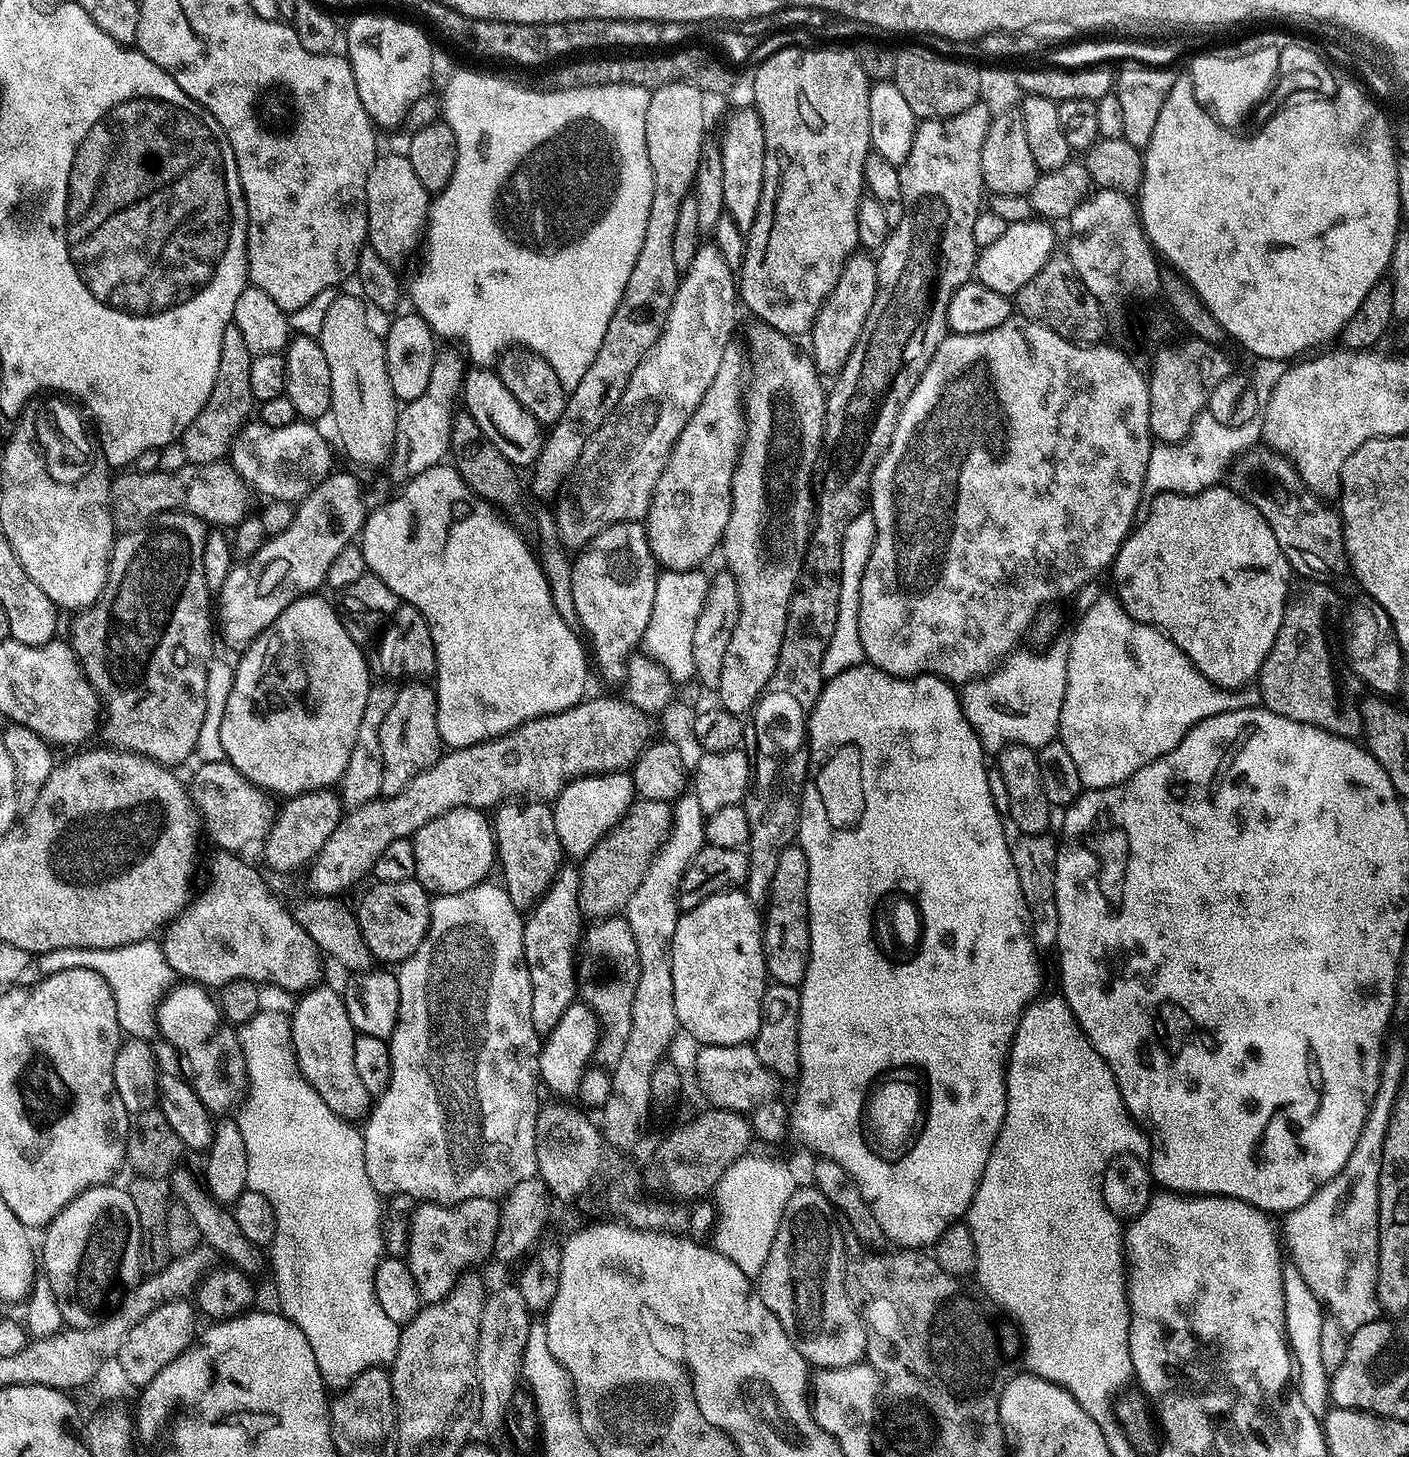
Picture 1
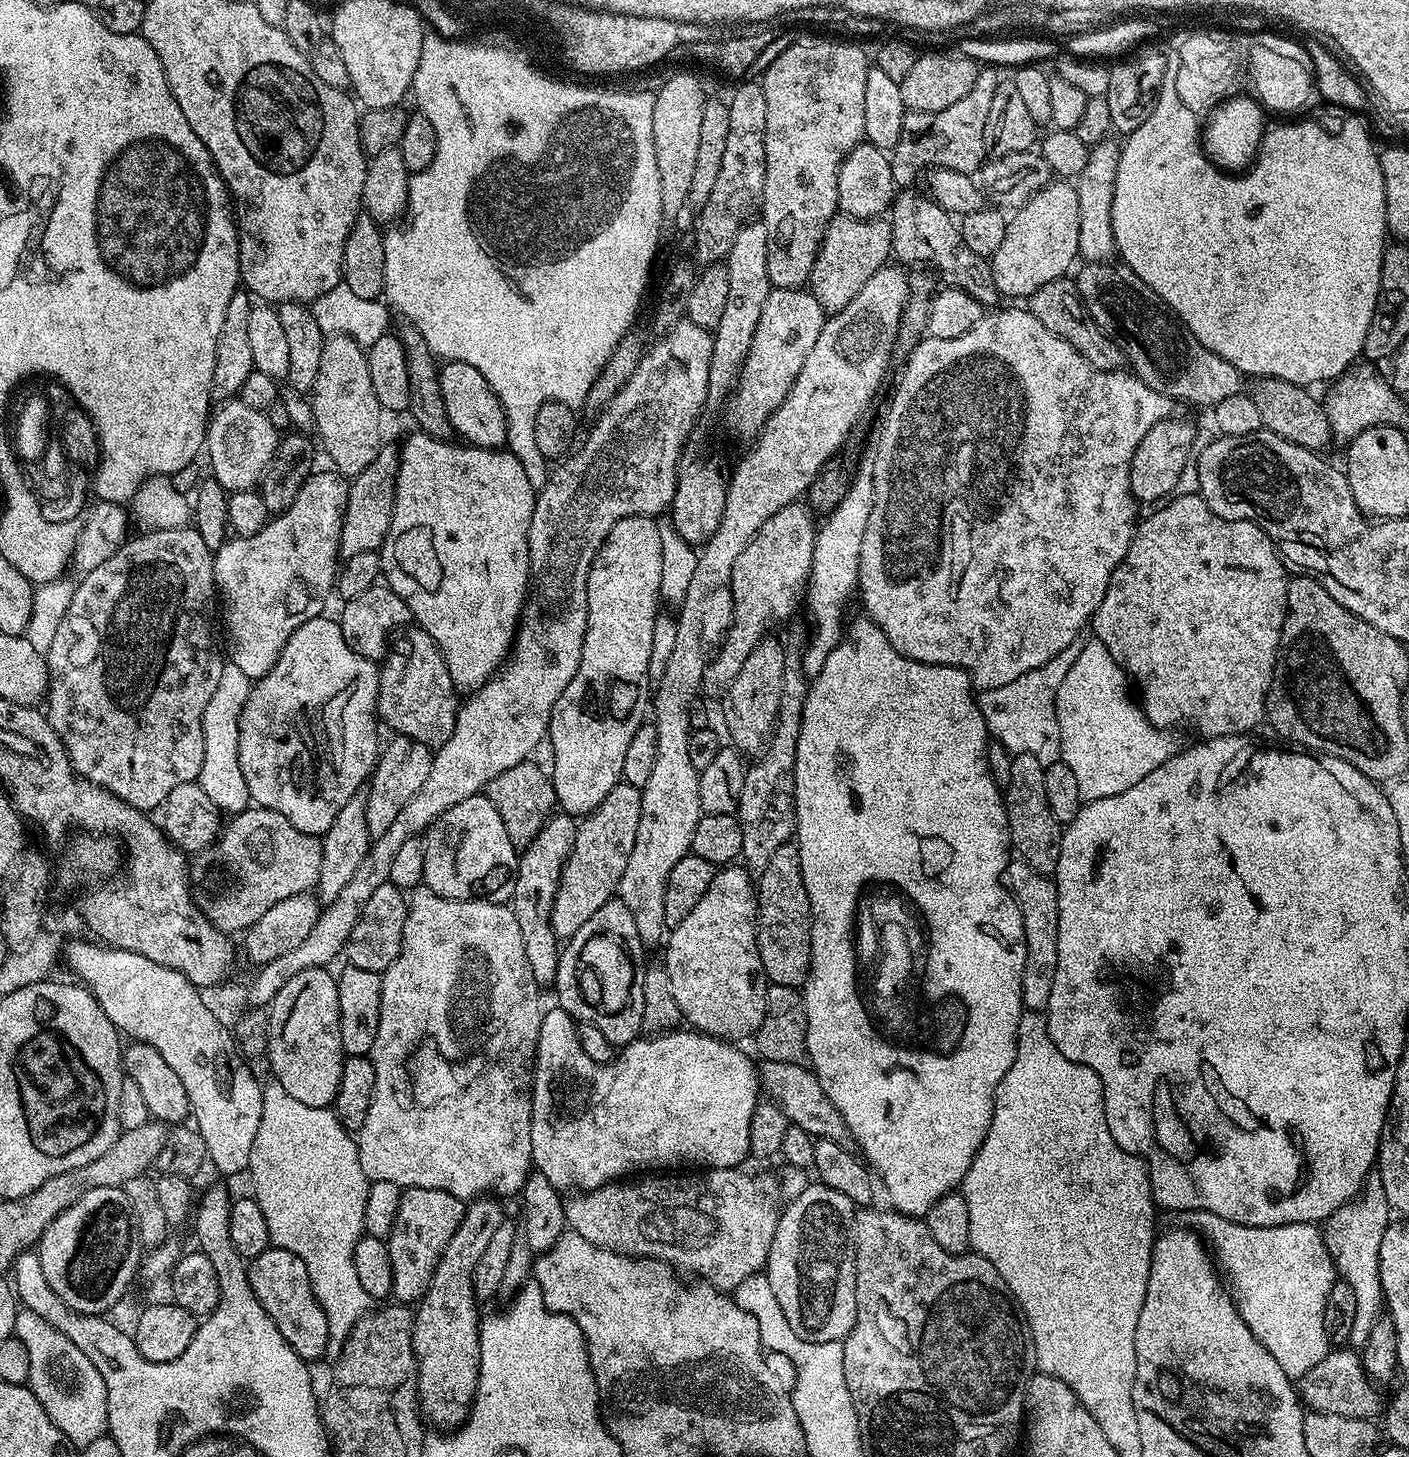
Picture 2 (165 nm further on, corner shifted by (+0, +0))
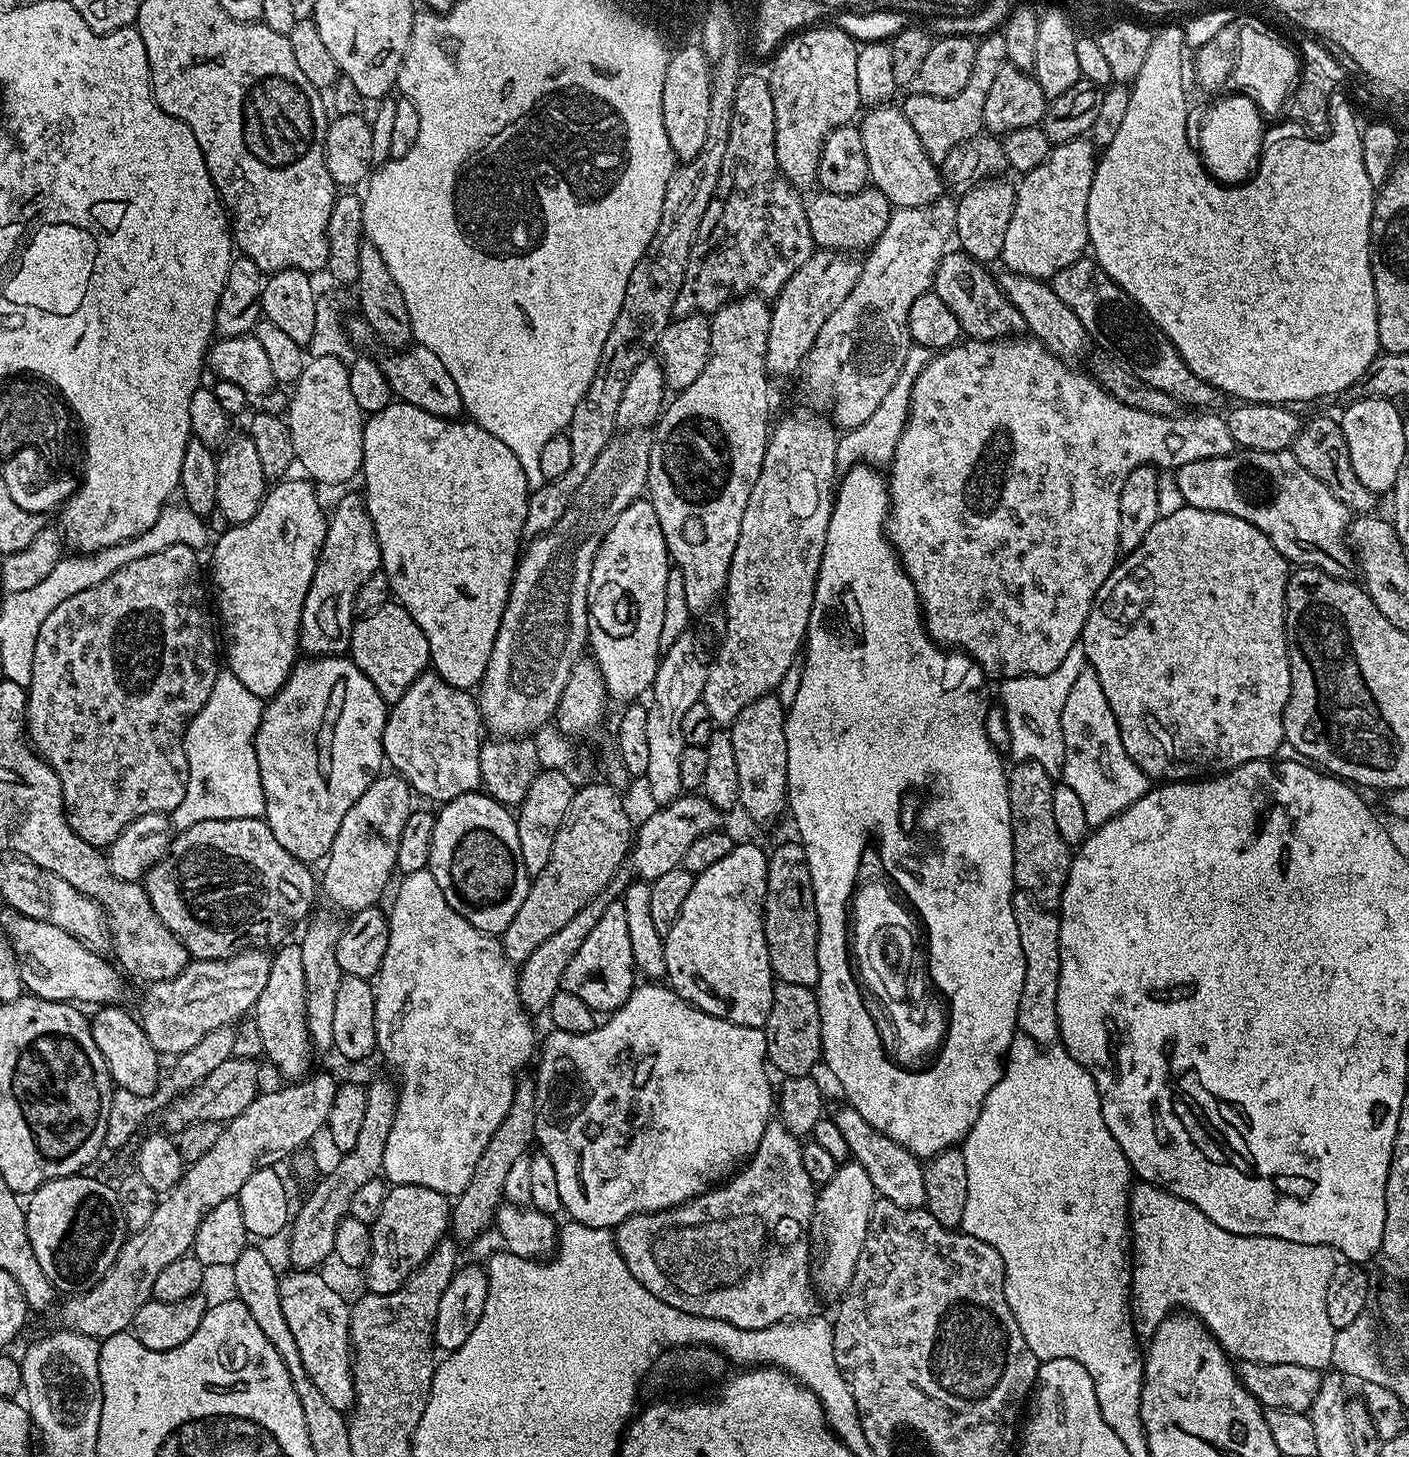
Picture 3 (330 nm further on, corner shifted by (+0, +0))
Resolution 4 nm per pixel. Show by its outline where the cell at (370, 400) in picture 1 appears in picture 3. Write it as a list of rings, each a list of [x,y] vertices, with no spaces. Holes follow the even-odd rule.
[[[312,356],[297,378],[290,392],[286,419],[290,438],[294,442],[294,450],[299,467],[304,467],[309,477],[317,485],[344,484],[361,475],[364,466],[362,454],[362,438],[364,437],[364,421],[366,413],[358,406],[354,399],[354,390],[350,390],[349,365],[336,357]]]

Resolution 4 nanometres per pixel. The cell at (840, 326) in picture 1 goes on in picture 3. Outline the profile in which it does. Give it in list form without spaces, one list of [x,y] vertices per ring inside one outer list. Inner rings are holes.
[[[871,186],[863,188],[858,194],[830,194],[821,191],[819,195],[813,198],[812,204],[810,200],[807,210],[812,243],[820,250],[856,254],[859,248],[871,249],[882,230],[886,230],[894,211],[894,205],[886,198],[886,194]]]

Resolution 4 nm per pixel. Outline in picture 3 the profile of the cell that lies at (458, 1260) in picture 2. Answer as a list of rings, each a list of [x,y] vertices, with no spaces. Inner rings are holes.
[[[528,1078],[517,1079],[514,1090],[514,1102],[510,1110],[506,1110],[506,1118],[502,1118],[502,1126],[494,1130],[494,1138],[482,1150],[482,1158],[474,1165],[474,1174],[470,1174],[470,1182],[466,1190],[455,1197],[450,1208],[450,1232],[457,1241],[472,1240],[483,1234],[487,1228],[493,1227],[496,1211],[505,1203],[504,1187],[508,1171],[533,1147],[536,1139],[536,1081]]]

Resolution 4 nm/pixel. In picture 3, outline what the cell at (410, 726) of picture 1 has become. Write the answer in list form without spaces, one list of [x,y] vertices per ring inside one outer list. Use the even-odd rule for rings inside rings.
[[[381,774],[371,786],[350,806],[338,834],[334,834],[332,848],[328,851],[322,876],[322,896],[333,900],[346,914],[366,910],[381,903],[380,895],[388,883],[393,883],[398,858],[398,838],[402,826],[414,810],[414,793],[407,782],[395,774]]]

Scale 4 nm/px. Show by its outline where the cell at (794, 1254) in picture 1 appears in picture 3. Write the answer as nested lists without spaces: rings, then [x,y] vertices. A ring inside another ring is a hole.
[[[855,1162],[839,1165],[834,1178],[817,1191],[810,1229],[810,1275],[815,1291],[821,1297],[836,1298],[848,1289],[854,1266],[858,1266],[858,1254],[862,1254],[866,1242],[870,1214],[877,1199],[870,1174]]]

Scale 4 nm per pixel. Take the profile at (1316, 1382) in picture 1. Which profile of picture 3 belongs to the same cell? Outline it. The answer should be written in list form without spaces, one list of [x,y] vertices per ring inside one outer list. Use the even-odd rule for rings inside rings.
[[[1147,1182],[1133,1183],[1132,1191],[1128,1194],[1128,1226],[1132,1229],[1132,1251],[1130,1253],[1130,1267],[1132,1270],[1132,1325],[1136,1331],[1137,1337],[1151,1338],[1158,1330],[1158,1326],[1173,1311],[1175,1304],[1181,1304],[1181,1309],[1187,1310],[1191,1315],[1195,1316],[1205,1328],[1211,1332],[1212,1336],[1228,1353],[1229,1357],[1235,1358],[1237,1361],[1243,1362],[1249,1360],[1255,1364],[1281,1364],[1282,1362],[1290,1362],[1290,1366],[1306,1366],[1307,1368],[1327,1369],[1332,1362],[1332,1351],[1334,1350],[1334,1338],[1336,1337],[1336,1329],[1330,1326],[1330,1317],[1326,1314],[1326,1286],[1330,1286],[1330,1274],[1334,1274],[1334,1266],[1338,1263],[1337,1253],[1326,1246],[1310,1246],[1302,1242],[1286,1242],[1282,1238],[1266,1238],[1265,1236],[1243,1236],[1242,1234],[1230,1234],[1230,1230],[1222,1230],[1222,1226],[1214,1226],[1214,1222],[1210,1222],[1210,1218],[1206,1218],[1206,1214],[1202,1214],[1202,1210],[1198,1210],[1198,1206],[1194,1206],[1190,1202],[1186,1202],[1182,1198],[1178,1198],[1173,1192],[1165,1192],[1159,1188],[1157,1184]]]

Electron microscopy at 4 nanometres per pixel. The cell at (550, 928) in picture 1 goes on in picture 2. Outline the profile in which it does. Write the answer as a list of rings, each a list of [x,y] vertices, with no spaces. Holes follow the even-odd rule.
[[[552,815],[544,823],[542,830],[538,830],[538,834],[519,853],[520,865],[516,868],[510,907],[522,930],[522,943],[526,945],[526,962],[530,962],[534,982],[541,986],[552,986],[556,983],[561,945],[552,929],[552,907],[558,892],[558,882],[562,878],[562,870],[570,858],[570,850],[574,850],[577,823],[577,817],[574,816]]]

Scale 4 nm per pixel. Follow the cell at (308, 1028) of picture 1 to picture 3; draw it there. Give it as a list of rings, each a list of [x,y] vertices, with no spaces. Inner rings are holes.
[[[288,942],[275,949],[270,966],[270,978],[254,1009],[258,1031],[262,1033],[264,1056],[288,1082],[309,1075],[314,1049],[306,1026],[306,974],[302,974],[302,950],[299,943]]]

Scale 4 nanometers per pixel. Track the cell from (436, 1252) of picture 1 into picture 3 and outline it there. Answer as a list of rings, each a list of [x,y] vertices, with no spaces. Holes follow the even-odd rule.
[[[393,1184],[388,1189],[382,1202],[382,1210],[378,1210],[378,1218],[370,1226],[372,1229],[372,1249],[366,1265],[368,1272],[368,1292],[374,1294],[390,1294],[407,1282],[418,1269],[430,1258],[430,1254],[450,1232],[450,1200],[438,1194],[438,1190],[430,1190],[426,1186],[410,1186],[409,1184]]]

